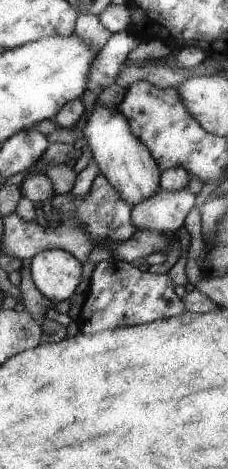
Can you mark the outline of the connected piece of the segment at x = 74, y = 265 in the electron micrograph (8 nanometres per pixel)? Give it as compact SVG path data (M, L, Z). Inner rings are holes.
M47 249L36 254L28 264L35 286L56 304L77 290L83 270L81 263L66 250Z

